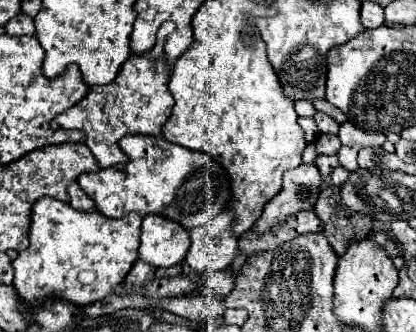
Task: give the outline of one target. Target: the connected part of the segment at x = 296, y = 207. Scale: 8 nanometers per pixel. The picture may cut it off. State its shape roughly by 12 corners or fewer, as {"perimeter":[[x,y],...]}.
{"perimeter":[[314,163],[284,173],[282,191],[264,207],[254,231],[312,209],[320,193]]}

